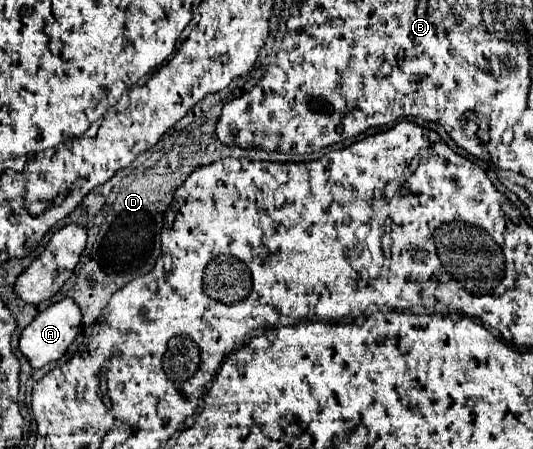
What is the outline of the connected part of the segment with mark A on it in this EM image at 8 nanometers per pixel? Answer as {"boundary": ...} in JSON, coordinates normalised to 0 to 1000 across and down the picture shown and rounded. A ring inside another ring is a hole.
{"boundary":[[[120,661],[98,675],[90,688],[83,688],[38,746],[38,782],[56,804],[60,822],[75,822],[94,804],[109,804],[150,742],[150,715],[154,715],[150,684],[131,661]]]}

